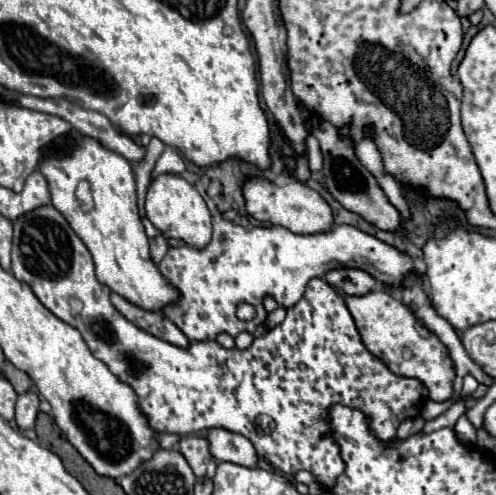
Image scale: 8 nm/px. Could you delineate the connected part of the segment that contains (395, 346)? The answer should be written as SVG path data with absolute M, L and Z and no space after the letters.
M374 289L362 297L346 295L344 299L356 321L362 343L370 353L382 359L392 373L400 377L418 379L422 385L428 387L432 401L446 401L452 397L456 371L450 353L446 345L430 329L426 329L426 325L414 315L408 305L404 305L400 299L394 299L384 289Z

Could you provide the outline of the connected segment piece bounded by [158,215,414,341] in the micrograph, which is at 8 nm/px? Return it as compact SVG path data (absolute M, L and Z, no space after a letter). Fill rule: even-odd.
M222 215L212 217L214 223L214 235L212 241L204 249L194 249L194 247L172 247L166 257L160 261L158 269L160 273L170 281L174 289L182 293L182 297L162 309L162 313L190 339L190 341L206 341L206 339L216 339L218 333L228 333L230 337L236 337L240 331L252 333L258 325L262 325L268 316L262 299L266 295L274 297L280 307L288 309L298 303L298 299L304 295L306 285L312 277L322 277L326 271L332 269L344 269L344 267L354 267L370 273L376 281L392 287L392 291L402 291L404 289L404 279L412 275L414 261L406 253L398 251L396 247L352 227L352 225L334 225L326 233L316 233L316 235L296 235L288 231L286 227L242 227L234 221L224 219ZM240 301L246 301L256 307L256 317L254 321L240 321L236 317L236 305Z

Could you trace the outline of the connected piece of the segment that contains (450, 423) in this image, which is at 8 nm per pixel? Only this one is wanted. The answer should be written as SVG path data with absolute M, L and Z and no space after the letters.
M456 401L446 413L442 413L440 417L436 417L436 419L432 419L432 421L428 421L426 425L424 425L424 429L422 429L422 433L432 433L432 431L436 431L436 429L442 429L442 427L454 427L454 423L456 423L456 419L464 413L466 409L464 409L464 401Z

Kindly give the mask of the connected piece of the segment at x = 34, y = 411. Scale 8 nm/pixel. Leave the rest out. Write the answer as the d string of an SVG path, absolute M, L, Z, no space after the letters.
M34 391L22 393L16 401L16 423L20 431L32 429L38 415L38 395Z

